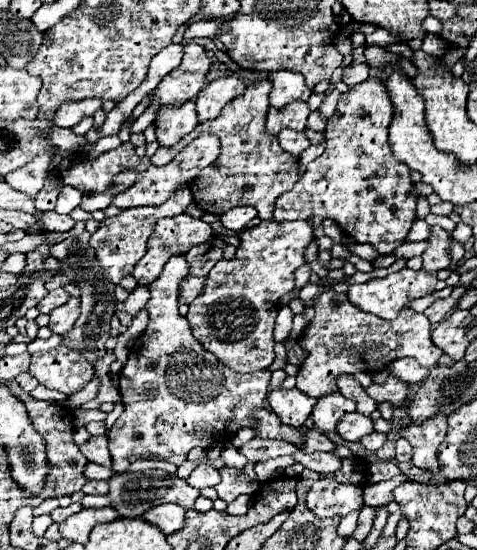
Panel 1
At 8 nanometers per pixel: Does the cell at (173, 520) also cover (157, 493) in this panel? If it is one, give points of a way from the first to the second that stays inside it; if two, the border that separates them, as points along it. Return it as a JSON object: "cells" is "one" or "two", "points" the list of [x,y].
{"cells":"two","points":[[142,517],[148,510],[151,510],[153,507],[169,503],[177,504],[178,506],[181,506],[182,508],[184,508],[184,510],[187,511]]}

